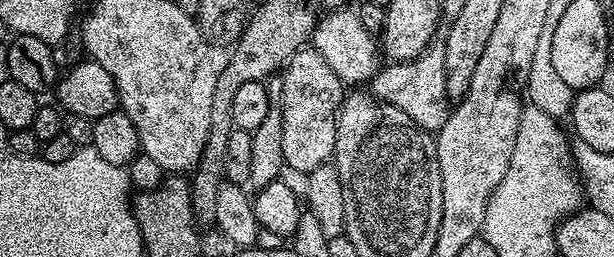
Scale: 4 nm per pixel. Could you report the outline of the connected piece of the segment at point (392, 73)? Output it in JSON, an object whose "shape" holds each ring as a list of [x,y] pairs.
{"shape":[[[435,41],[427,47],[420,57],[409,59],[406,63],[387,62],[379,66],[378,72],[368,84],[369,94],[380,103],[387,103],[396,109],[411,113],[426,111],[424,126],[427,131],[436,133],[448,121],[452,110],[451,100],[446,97],[446,70],[444,69],[445,42]]]}

